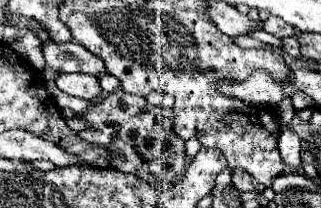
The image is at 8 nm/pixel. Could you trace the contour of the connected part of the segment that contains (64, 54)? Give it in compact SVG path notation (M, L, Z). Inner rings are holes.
M47 40L41 44L41 50L45 56L45 68L41 74L45 80L45 90L49 94L53 94L55 78L61 72L87 72L93 76L105 74L103 62L77 42L57 44L57 42Z

